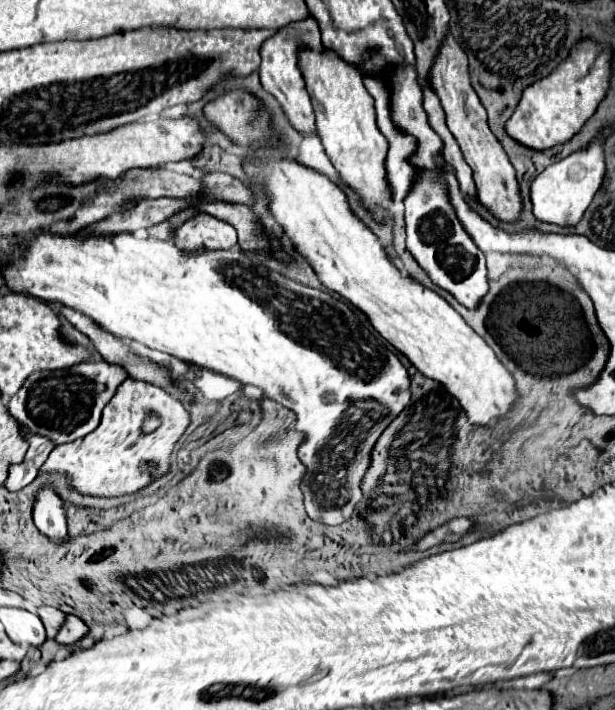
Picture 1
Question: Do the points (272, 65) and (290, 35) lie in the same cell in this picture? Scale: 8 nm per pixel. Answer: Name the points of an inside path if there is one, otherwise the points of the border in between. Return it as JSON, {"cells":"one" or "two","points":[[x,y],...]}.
{"cells":"one","points":[[288,65]]}

